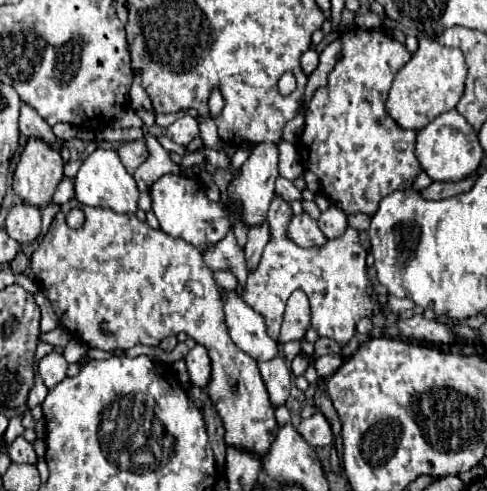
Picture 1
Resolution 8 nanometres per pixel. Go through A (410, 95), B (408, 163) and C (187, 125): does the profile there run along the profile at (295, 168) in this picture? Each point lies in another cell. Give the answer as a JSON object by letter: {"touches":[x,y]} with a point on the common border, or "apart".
{"A":"apart","B":{"touches":[301,158]},"C":"apart"}

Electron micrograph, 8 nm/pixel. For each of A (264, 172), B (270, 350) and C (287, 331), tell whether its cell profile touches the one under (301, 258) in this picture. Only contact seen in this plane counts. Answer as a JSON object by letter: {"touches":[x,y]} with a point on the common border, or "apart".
{"A":{"touches":[268,207]},"B":{"touches":[259,314]},"C":{"touches":[285,307]}}

